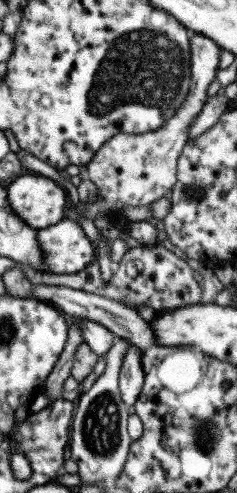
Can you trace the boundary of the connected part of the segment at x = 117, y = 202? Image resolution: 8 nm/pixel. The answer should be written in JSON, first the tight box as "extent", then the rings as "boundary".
{"extent":[65,33,221,224],"boundary":[[[190,33],[191,44],[191,83],[182,106],[176,111],[170,120],[164,123],[158,130],[151,130],[144,134],[124,134],[123,132],[113,136],[103,144],[103,147],[94,155],[94,158],[83,167],[85,177],[90,179],[99,190],[99,200],[96,202],[81,202],[78,206],[70,204],[70,209],[65,212],[70,219],[79,223],[79,216],[86,218],[94,218],[98,215],[104,215],[111,224],[117,219],[118,215],[123,215],[124,206],[149,206],[150,203],[155,203],[160,197],[167,196],[171,191],[172,186],[176,184],[177,160],[181,155],[186,143],[190,140],[188,129],[192,124],[194,117],[202,110],[202,106],[207,101],[206,90],[212,82],[217,81],[216,73],[219,70],[218,62],[221,48],[206,36],[196,33]]]}

